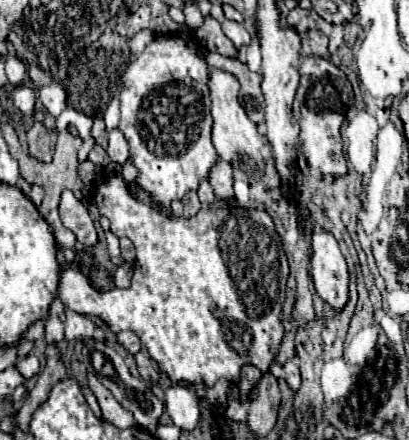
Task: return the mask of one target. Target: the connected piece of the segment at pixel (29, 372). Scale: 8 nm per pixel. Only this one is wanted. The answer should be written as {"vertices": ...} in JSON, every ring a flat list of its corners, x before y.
{"vertices":[[26,355,26,357,22,357,22,359,18,359,18,363,16,363,18,371,22,373,22,375,26,375,26,379,30,379,34,373,38,373,38,369,40,369,40,363,38,363,38,359,34,357,34,355]]}

